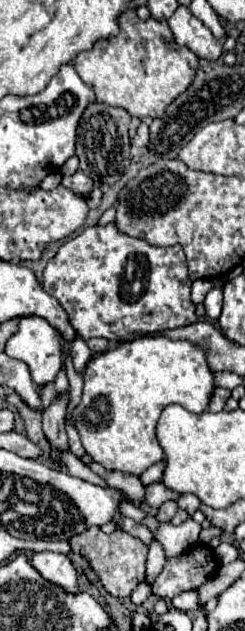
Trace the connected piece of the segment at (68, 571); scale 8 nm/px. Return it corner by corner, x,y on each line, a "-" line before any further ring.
44,551
44,553
34,553
34,557
30,559
30,563
34,565
34,569
50,583
62,587
66,593
76,595
80,593
78,589
78,575
74,565
70,563
70,559
62,553
52,553
52,551

